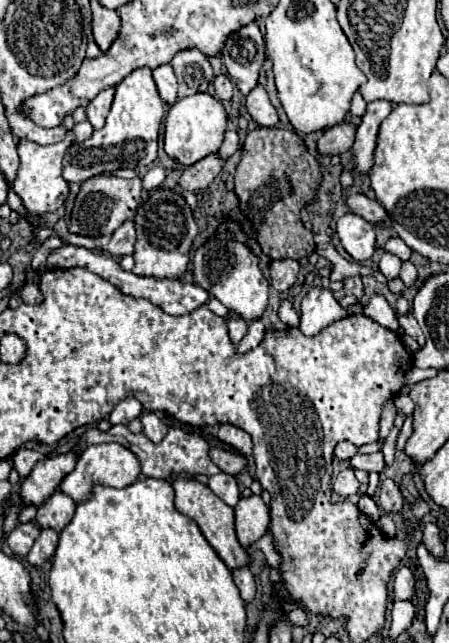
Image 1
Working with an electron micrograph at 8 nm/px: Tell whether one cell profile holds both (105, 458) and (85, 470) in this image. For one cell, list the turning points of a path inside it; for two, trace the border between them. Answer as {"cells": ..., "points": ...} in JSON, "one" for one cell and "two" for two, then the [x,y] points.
{"cells":"one","points":[[96,465]]}

